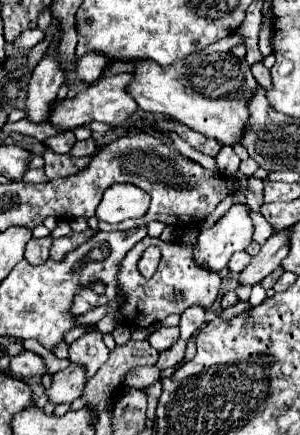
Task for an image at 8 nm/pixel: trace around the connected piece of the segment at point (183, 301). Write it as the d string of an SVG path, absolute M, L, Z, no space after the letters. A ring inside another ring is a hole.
M145 236L145 240L137 242L121 262L119 270L119 288L127 294L127 300L123 302L123 312L127 316L127 322L131 324L131 312L135 312L135 326L139 328L149 328L151 324L157 324L165 320L169 314L183 314L187 308L193 304L201 308L211 308L211 304L219 296L221 288L221 276L217 272L207 272L207 268L199 268L199 264L193 260L193 252L179 244L179 242L163 242L161 238L151 238ZM149 246L159 246L161 248L161 264L153 278L143 278L141 272L137 270L137 262L141 260L143 252Z

